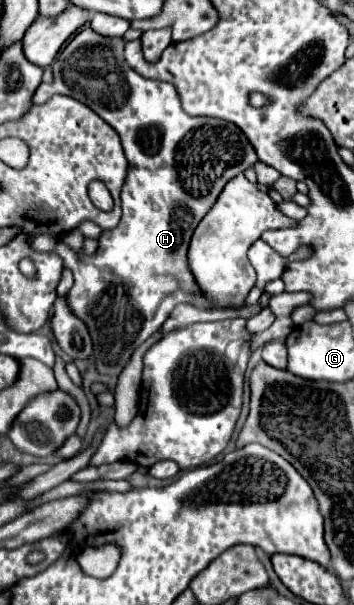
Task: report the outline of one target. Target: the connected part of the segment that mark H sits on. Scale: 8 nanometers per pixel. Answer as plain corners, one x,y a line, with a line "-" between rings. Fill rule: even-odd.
90,24
70,40
70,44
56,56
52,64
54,80
48,86
40,86
34,96
34,104
46,102
54,94
72,96
90,106
102,120
106,120
122,138
122,148
128,158
128,178
122,188
122,220
112,230
102,230
98,238
98,250
94,254
74,252
70,246
52,234
38,234
32,238
32,250
60,254
64,266
74,274
74,286
68,292
68,304
76,316
84,318
90,336
94,340
94,364
100,374
118,376
128,364
132,352
152,332
156,332
168,318
176,304
194,304
198,308
210,308
212,304
200,296
194,278
186,264
186,252
194,228
206,216
216,202
218,194
230,178
242,174
256,164
258,156
246,134
232,122
220,118
188,116
182,110
176,88
168,82
148,80
134,72
124,60
124,38
108,38
96,34

